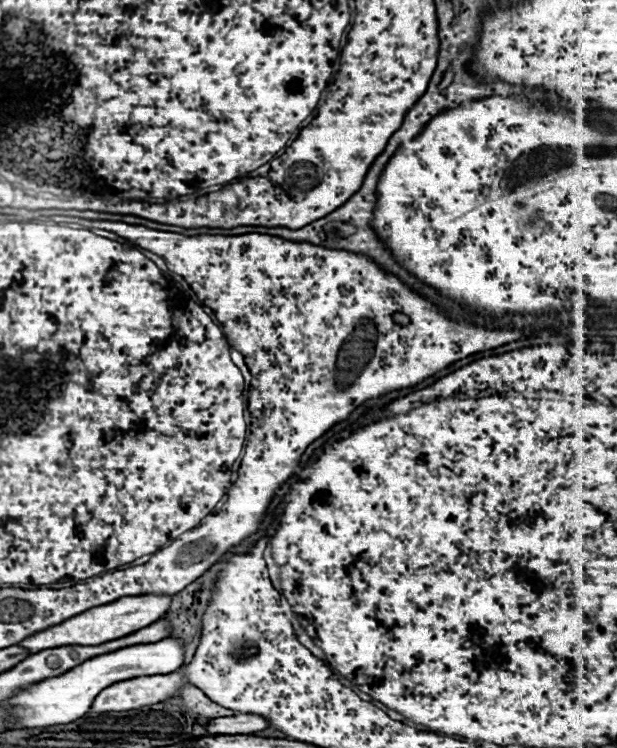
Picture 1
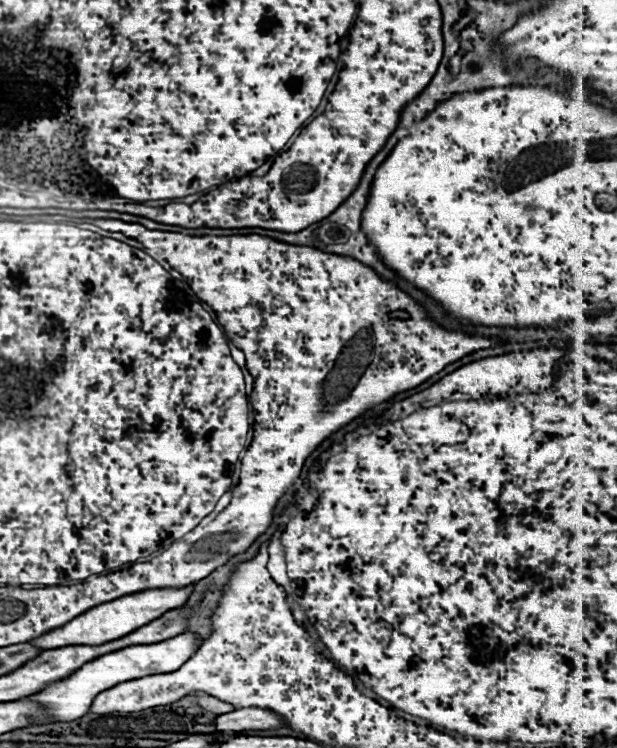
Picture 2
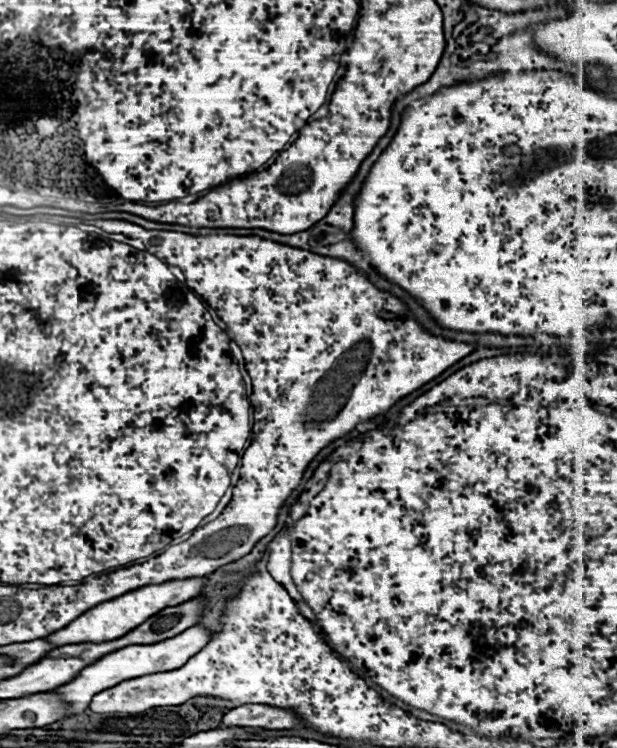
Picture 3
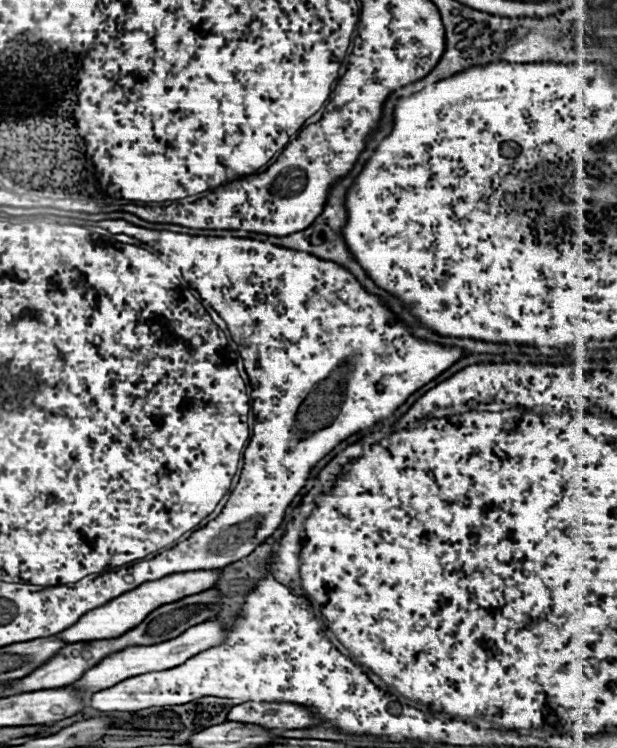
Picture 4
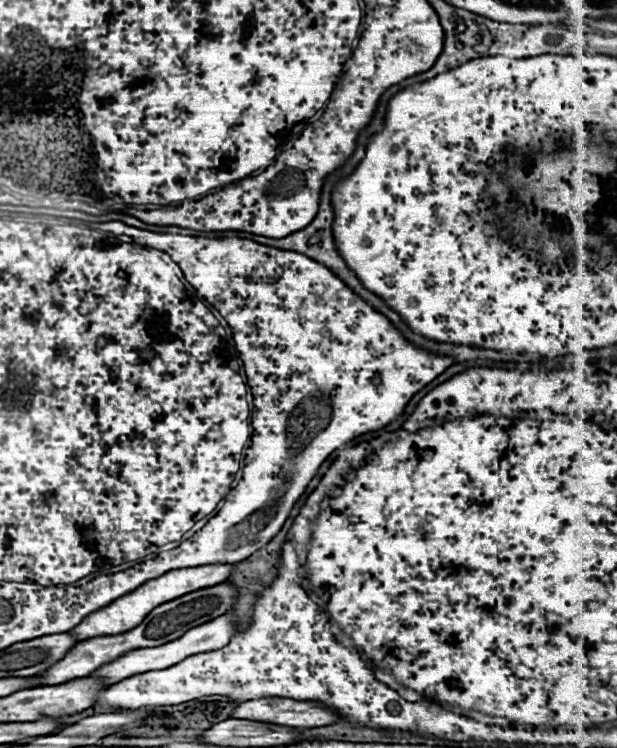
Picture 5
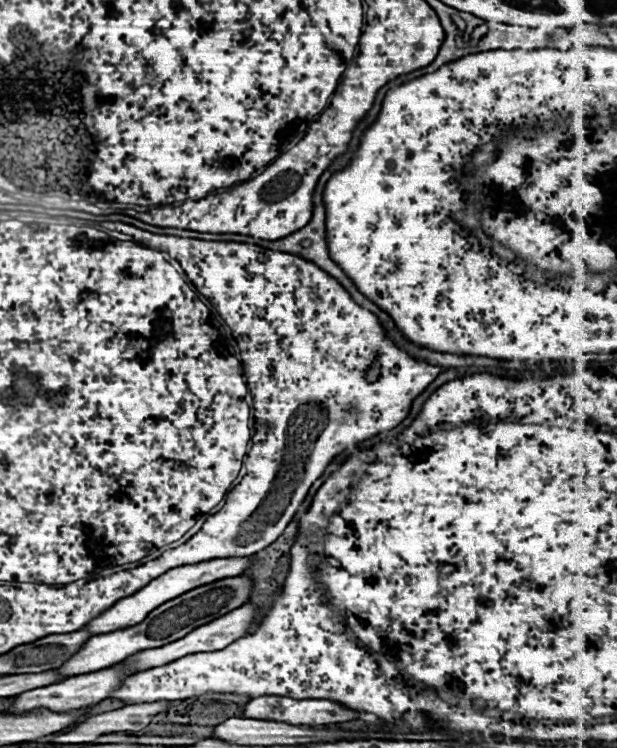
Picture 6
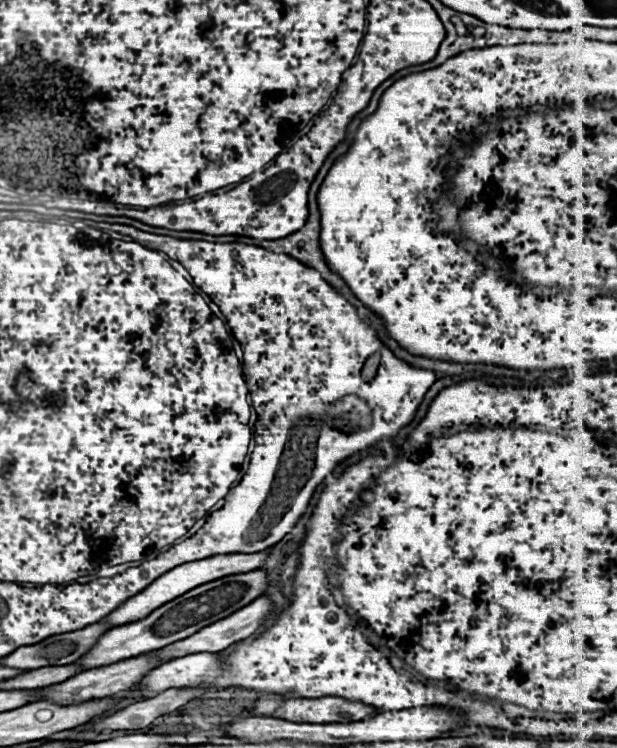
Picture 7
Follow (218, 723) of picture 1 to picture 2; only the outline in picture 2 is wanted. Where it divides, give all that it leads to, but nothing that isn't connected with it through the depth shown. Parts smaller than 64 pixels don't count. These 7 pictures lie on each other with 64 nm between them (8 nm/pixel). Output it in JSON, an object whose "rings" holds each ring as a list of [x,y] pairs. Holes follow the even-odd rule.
{"rings":[[[238,708],[230,714],[216,718],[218,732],[246,732],[246,730],[270,730],[284,726],[280,714],[264,708]]]}

